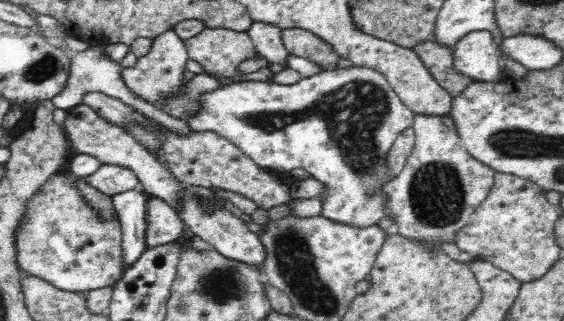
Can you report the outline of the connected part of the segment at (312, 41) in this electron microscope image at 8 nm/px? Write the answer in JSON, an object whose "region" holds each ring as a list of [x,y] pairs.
{"region":[[[282,29],[282,36],[280,37],[282,37],[288,56],[308,58],[308,60],[320,66],[322,70],[336,69],[339,60],[344,59],[332,48],[332,45],[308,30]]]}

